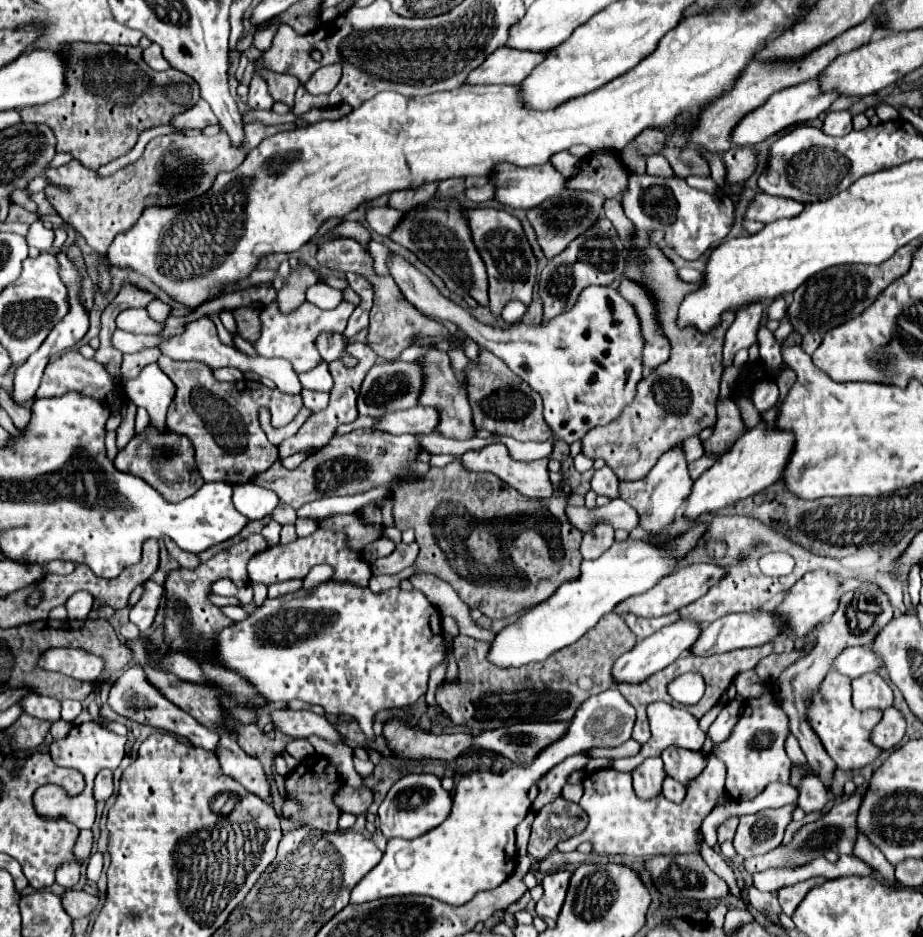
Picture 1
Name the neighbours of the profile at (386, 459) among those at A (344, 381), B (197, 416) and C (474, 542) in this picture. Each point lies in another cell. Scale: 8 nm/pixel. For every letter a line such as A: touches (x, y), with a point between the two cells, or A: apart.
A: touches (323, 446)
B: touches (263, 471)
C: touches (409, 478)

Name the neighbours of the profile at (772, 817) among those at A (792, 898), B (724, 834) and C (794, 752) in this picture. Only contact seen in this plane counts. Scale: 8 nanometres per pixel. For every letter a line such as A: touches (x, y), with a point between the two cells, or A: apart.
A: apart
B: touches (736, 828)
C: apart

